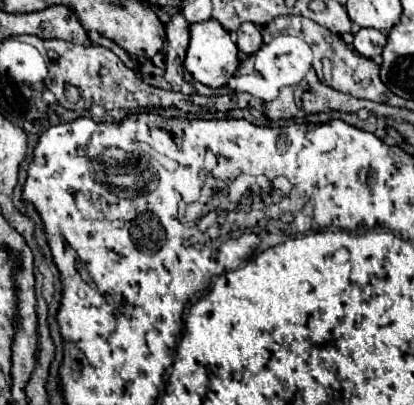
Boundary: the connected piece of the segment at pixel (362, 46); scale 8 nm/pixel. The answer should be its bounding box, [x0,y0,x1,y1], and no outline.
[354,28,386,60]

